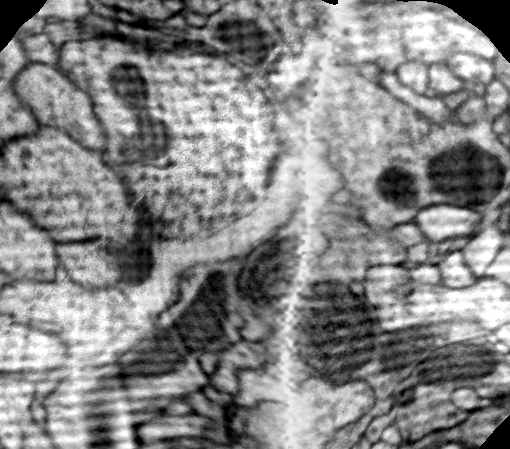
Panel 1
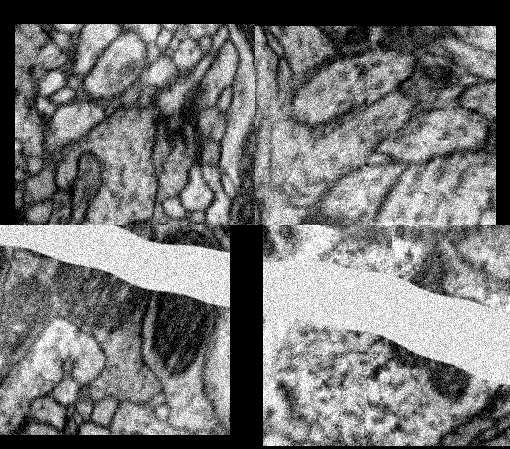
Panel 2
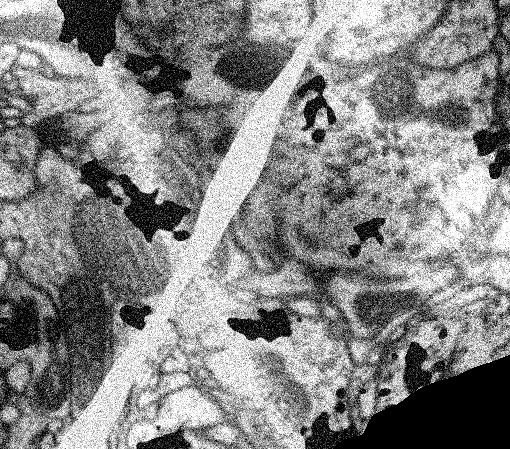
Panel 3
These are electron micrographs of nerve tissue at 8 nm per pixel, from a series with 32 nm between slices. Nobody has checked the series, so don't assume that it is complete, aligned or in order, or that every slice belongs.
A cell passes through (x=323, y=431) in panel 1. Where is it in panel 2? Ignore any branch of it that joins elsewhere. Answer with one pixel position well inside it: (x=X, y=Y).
(x=124, y=147)

